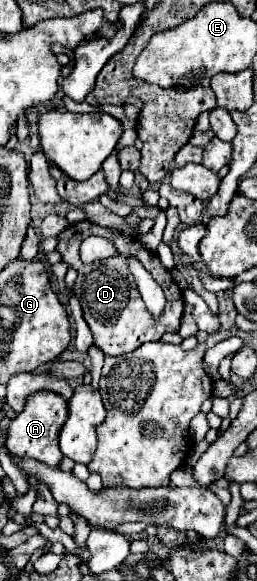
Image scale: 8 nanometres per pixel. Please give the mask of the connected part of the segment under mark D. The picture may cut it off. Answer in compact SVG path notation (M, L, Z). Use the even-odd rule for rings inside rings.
M87 220L83 222L77 222L77 224L69 224L59 236L57 236L57 252L61 254L63 262L69 264L71 268L77 270L77 280L75 280L75 286L73 286L73 292L75 296L79 298L81 302L81 308L83 308L83 318L85 322L89 324L89 330L93 334L93 340L95 340L95 346L99 350L103 350L105 354L109 356L119 356L119 354L127 354L135 348L139 348L143 342L153 342L153 340L161 340L161 336L165 332L177 332L179 330L179 324L181 324L181 316L183 316L183 298L181 298L181 290L177 288L177 284L173 286L173 280L171 280L171 274L167 272L167 268L159 262L159 258L155 256L155 252L149 252L145 250L135 238L129 236L123 236L115 230L109 230L109 228L101 228L101 226L95 226ZM89 236L103 236L107 240L111 240L117 250L121 252L121 256L117 258L109 258L109 260L103 260L103 262L97 262L95 266L89 266L85 268L85 264L81 262L79 258L79 244L89 238ZM125 256L137 256L141 260L141 264L153 274L155 282L159 282L159 286L165 290L165 296L167 296L167 304L165 304L165 310L163 310L163 316L161 320L153 320L151 314L145 310L143 302L141 302L141 296L135 288L135 282L127 270L127 264L125 264Z

